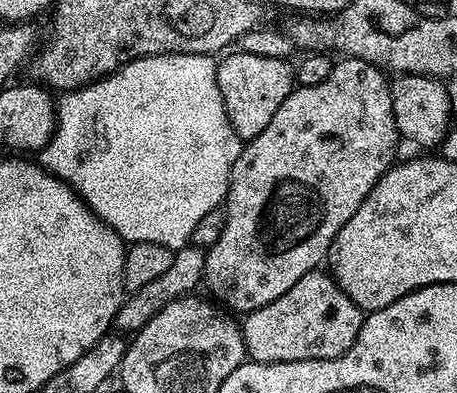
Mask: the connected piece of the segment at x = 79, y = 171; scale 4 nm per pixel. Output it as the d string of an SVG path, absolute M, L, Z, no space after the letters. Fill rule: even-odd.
M149 54L147 58L137 58L121 66L114 74L100 82L89 82L79 90L67 90L56 102L56 125L50 143L40 152L40 165L47 172L55 174L62 182L67 182L82 201L102 222L107 222L127 244L147 242L160 244L172 251L179 251L191 241L196 226L213 209L221 207L230 191L232 168L240 156L244 142L238 137L228 120L224 108L224 96L218 83L218 62L208 54Z

